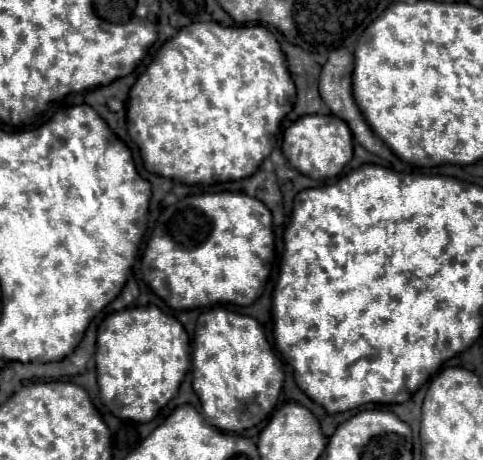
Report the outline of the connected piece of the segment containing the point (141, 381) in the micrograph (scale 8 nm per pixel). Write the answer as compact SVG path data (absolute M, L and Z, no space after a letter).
M132 306L109 314L98 328L96 372L100 398L118 418L150 422L176 394L188 372L190 340L182 324L156 306Z

